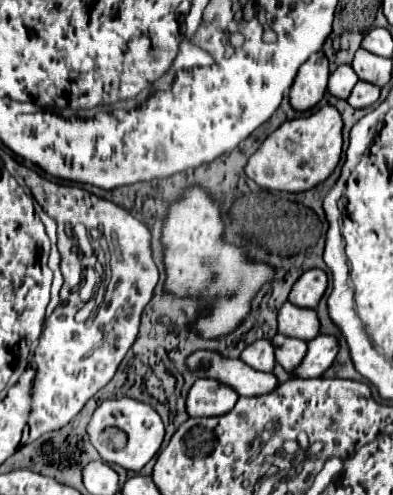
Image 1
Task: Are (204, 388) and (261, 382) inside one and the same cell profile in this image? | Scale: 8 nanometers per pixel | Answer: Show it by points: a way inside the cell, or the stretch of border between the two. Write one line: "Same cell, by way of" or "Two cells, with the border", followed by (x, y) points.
Two cells, with the border (197, 378), (213, 378), (214, 380), (220, 381), (220, 384), (230, 385), (230, 388), (235, 389), (235, 391), (237, 391), (237, 393), (240, 396)

